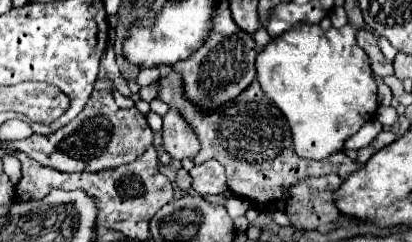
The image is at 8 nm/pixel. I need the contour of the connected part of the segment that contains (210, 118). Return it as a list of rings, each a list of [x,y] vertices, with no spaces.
[[[171,71],[171,75],[167,75],[165,79],[159,79],[159,83],[159,99],[165,101],[169,107],[179,109],[199,135],[201,151],[197,153],[195,163],[199,165],[201,161],[217,159],[225,167],[227,187],[239,197],[251,199],[253,205],[267,205],[269,201],[285,199],[287,191],[283,189],[283,185],[297,183],[301,177],[337,173],[341,179],[345,179],[359,169],[359,163],[351,161],[343,151],[333,153],[329,159],[321,161],[299,157],[293,149],[285,115],[277,109],[277,105],[273,105],[273,101],[269,101],[269,97],[265,97],[257,81],[253,81],[253,85],[249,85],[249,89],[241,93],[241,97],[235,97],[233,101],[229,101],[229,105],[221,105],[219,111],[209,113],[197,113],[197,105],[189,105],[189,101],[185,101],[181,75],[177,71]]]

